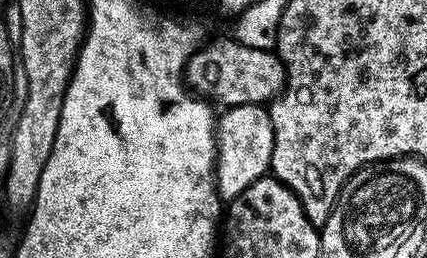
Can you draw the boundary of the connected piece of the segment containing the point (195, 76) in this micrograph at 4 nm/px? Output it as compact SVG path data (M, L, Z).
M234 37L209 43L194 51L187 62L185 82L192 92L211 101L220 99L224 108L267 105L283 94L283 88L287 86L287 71L274 50L249 49L249 45L241 45Z

